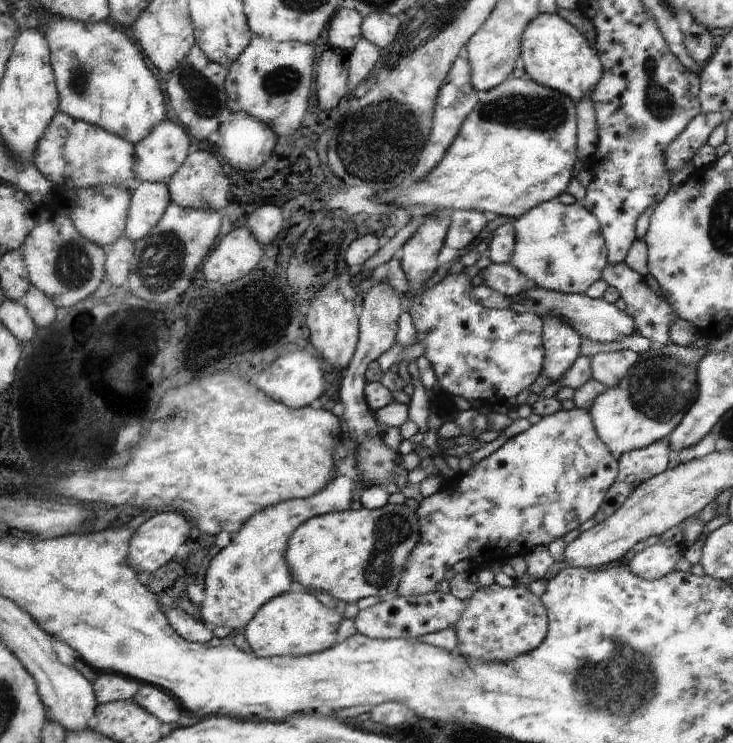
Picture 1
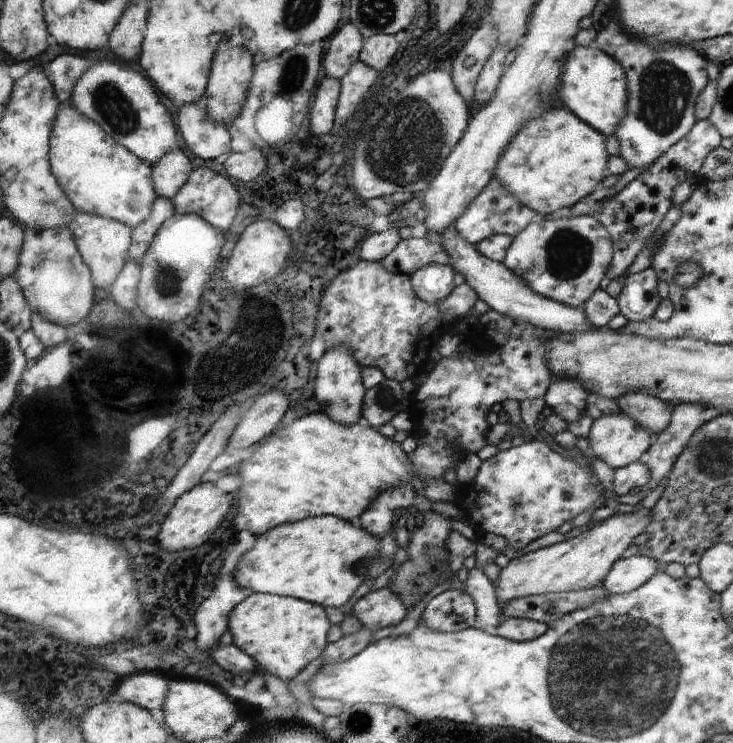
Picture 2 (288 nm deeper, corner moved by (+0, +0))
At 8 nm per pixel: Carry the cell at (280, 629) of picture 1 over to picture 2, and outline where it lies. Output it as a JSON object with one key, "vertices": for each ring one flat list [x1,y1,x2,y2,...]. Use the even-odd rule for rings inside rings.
{"vertices":[[253,592,249,600,233,610,229,632,235,638,233,644,245,650,251,658,255,658,257,666,265,674,273,674,289,682,299,676,309,662,327,652,331,626,333,624,329,622,325,606,321,604,289,596]]}

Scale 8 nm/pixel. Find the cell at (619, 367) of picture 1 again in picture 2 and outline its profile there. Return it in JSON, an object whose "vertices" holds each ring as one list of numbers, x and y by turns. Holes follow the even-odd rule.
{"vertices":[[623,394,617,400,619,412,633,418,635,422,639,422,641,426,645,426,645,430,649,432,663,432,669,424,669,416,671,412,667,410,663,400,657,400,655,396,649,394]]}

